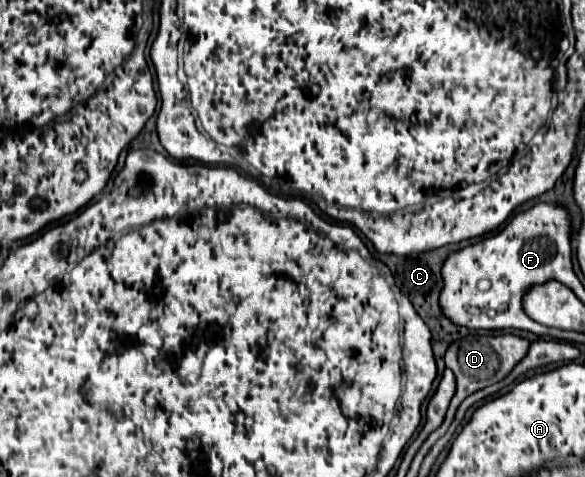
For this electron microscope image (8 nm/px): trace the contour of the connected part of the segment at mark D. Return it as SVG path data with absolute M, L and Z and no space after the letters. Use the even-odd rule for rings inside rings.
M469 334L469 336L453 342L449 346L447 354L445 354L445 364L447 364L447 368L453 370L453 374L457 378L457 392L455 392L455 398L449 404L449 410L447 410L445 418L453 418L459 404L469 394L473 394L477 390L483 390L483 388L487 388L491 384L501 382L515 368L515 364L519 364L527 356L529 346L531 346L529 340L513 336L513 334L499 334L499 336L493 336L493 334Z

